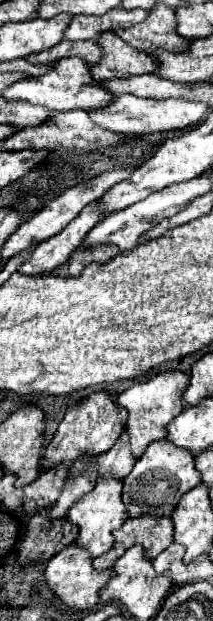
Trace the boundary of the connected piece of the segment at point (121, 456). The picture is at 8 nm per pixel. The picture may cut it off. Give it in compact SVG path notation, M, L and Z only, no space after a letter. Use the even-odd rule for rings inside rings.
M123 431L117 443L105 455L99 455L97 477L101 477L101 471L109 471L109 475L113 475L115 479L123 479L129 475L133 465L135 465L135 459L129 449L129 435L127 431Z

